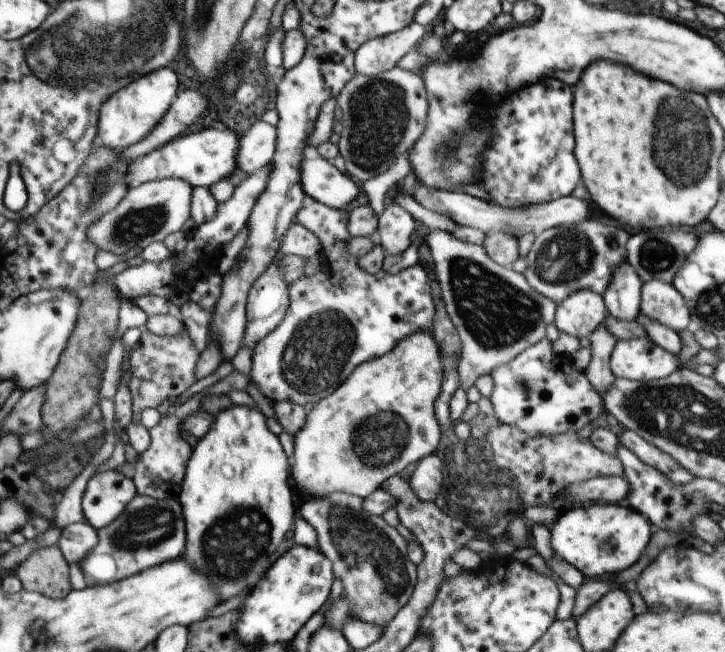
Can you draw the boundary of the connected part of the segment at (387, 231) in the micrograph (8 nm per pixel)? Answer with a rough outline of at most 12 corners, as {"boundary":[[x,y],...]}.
{"boundary":[[388,204],[378,218],[380,245],[397,260],[412,243],[416,221]]}

